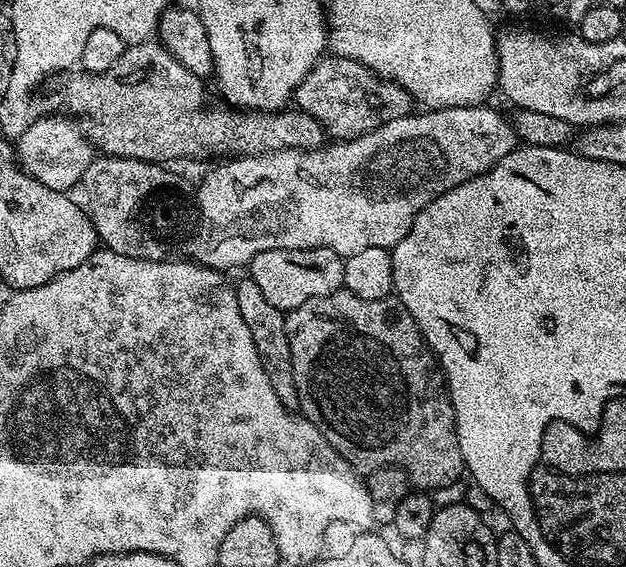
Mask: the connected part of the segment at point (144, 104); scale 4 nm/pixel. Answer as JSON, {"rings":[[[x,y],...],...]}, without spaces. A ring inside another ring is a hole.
{"rings":[[[149,40],[134,45],[127,45],[124,56],[108,68],[108,72],[99,74],[79,73],[79,78],[74,78],[70,82],[70,95],[67,96],[66,102],[70,105],[69,113],[83,114],[84,117],[90,118],[90,130],[88,126],[88,137],[95,147],[100,148],[103,155],[112,157],[135,158],[140,161],[150,161],[161,164],[174,164],[177,158],[202,158],[205,154],[226,154],[222,156],[245,156],[247,154],[273,154],[276,150],[317,150],[319,146],[327,141],[328,135],[326,129],[312,116],[308,116],[304,111],[297,108],[287,108],[273,112],[251,112],[249,110],[240,110],[237,108],[221,108],[222,110],[213,110],[212,107],[206,106],[206,82],[197,78],[180,60],[173,58],[167,52],[166,47],[157,40]]]}

